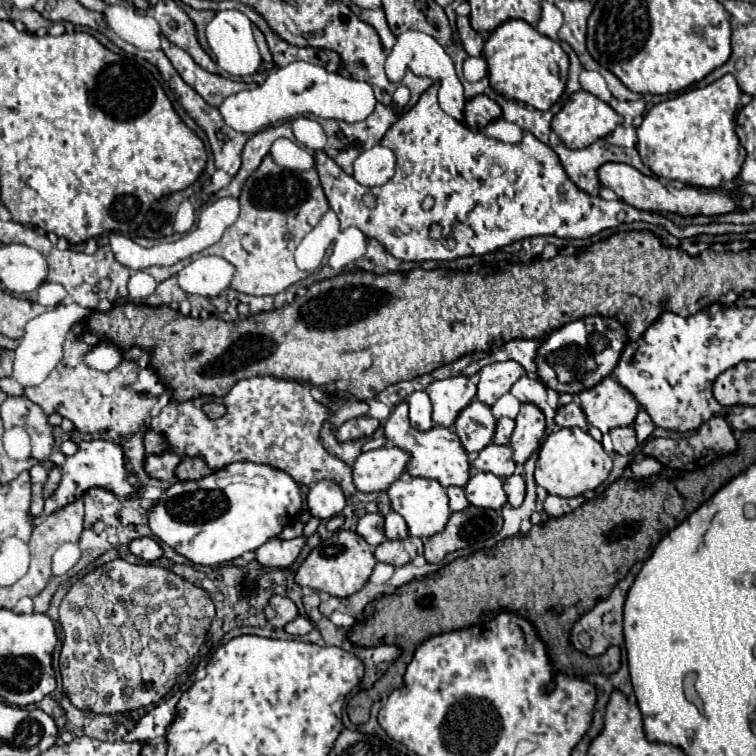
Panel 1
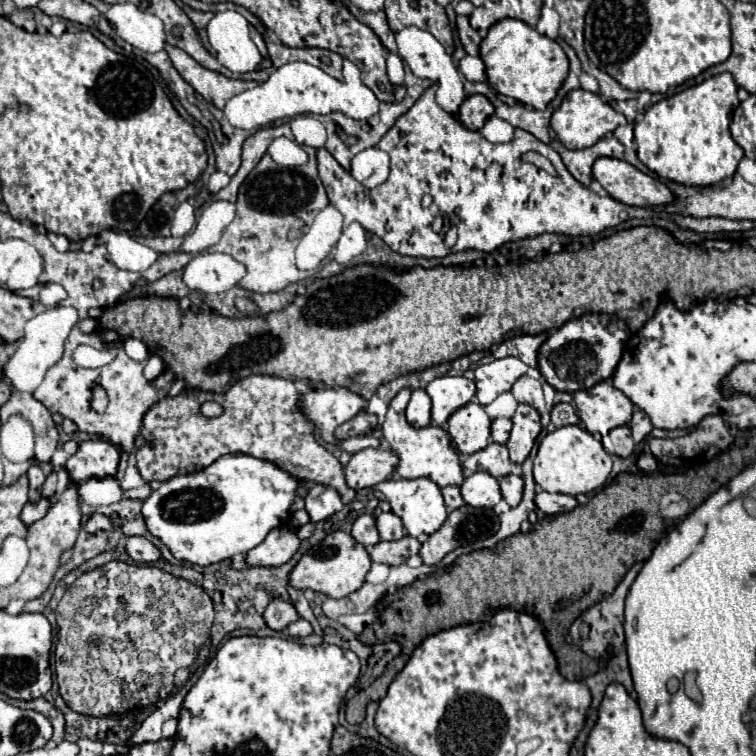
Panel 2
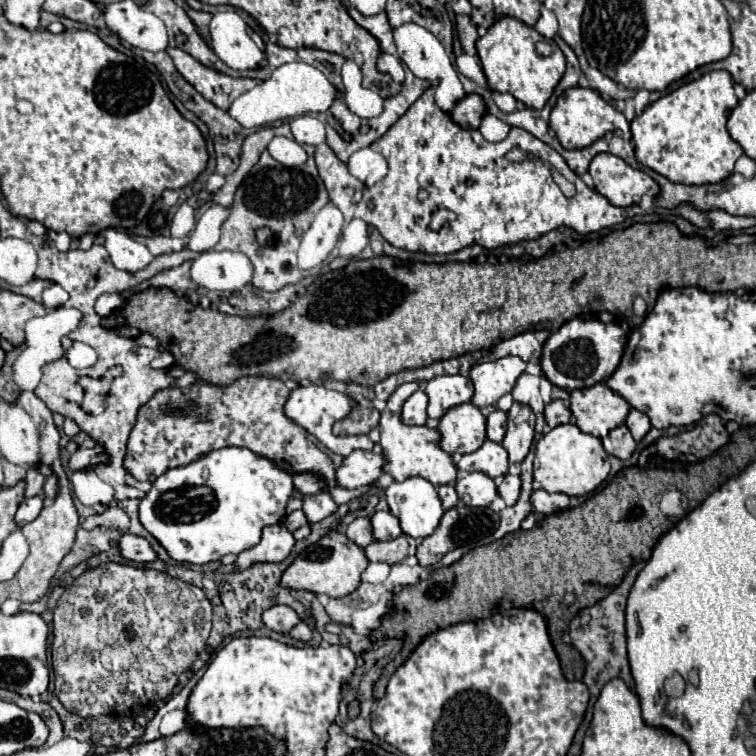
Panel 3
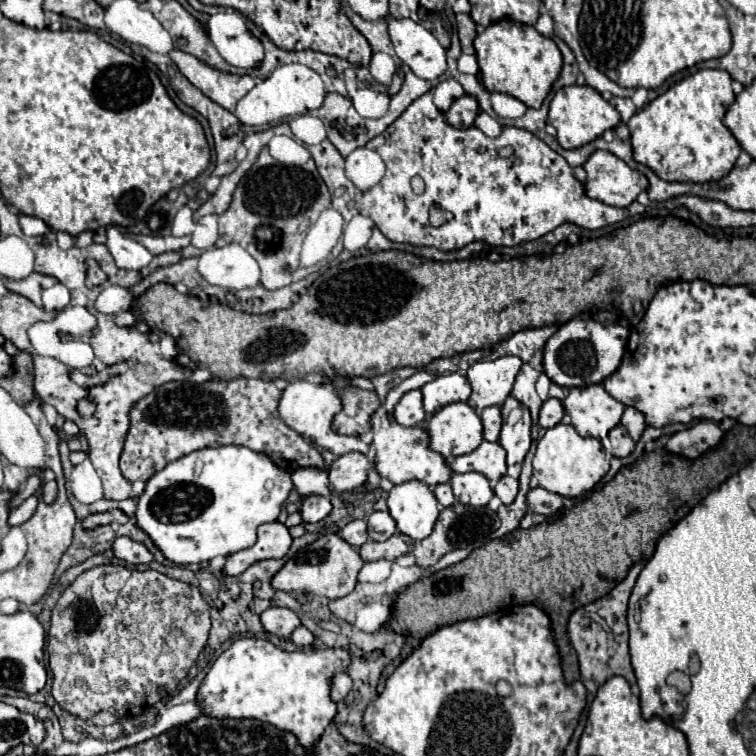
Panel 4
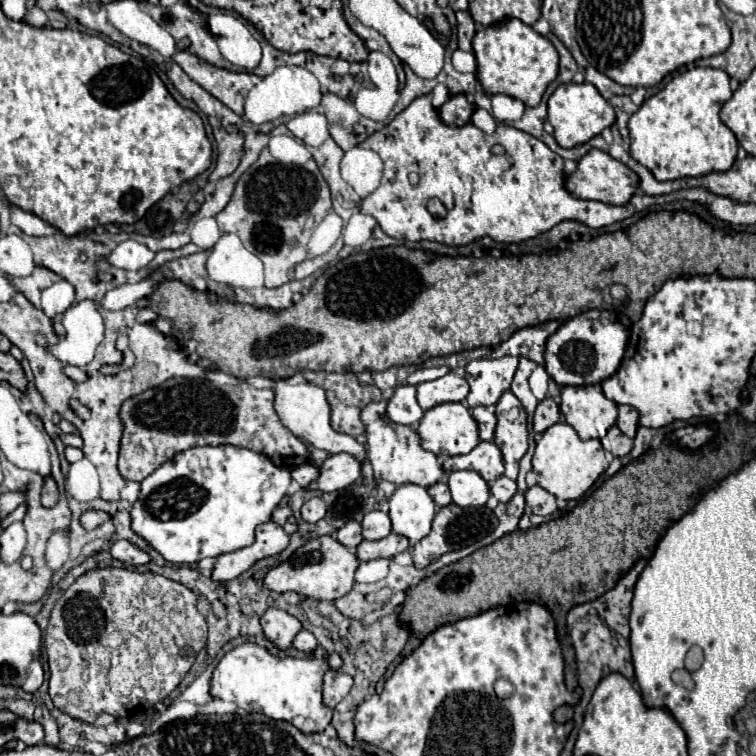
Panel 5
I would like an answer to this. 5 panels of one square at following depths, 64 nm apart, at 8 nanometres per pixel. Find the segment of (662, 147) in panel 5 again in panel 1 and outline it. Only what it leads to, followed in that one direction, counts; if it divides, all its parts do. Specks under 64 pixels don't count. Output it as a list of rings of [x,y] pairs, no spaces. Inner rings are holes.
[[[726,74],[704,88],[688,90],[652,106],[638,128],[640,158],[658,178],[678,180],[688,186],[716,188],[722,182],[734,180],[746,160],[746,150],[740,146],[736,134],[740,96],[736,78]]]

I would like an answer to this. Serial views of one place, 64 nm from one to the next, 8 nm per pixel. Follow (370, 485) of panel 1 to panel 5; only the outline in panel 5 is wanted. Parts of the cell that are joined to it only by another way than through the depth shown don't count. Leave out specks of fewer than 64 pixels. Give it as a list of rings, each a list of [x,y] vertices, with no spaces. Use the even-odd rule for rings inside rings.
[[[334,454],[320,466],[320,478],[310,484],[322,492],[336,492],[362,478],[362,462],[352,454]]]

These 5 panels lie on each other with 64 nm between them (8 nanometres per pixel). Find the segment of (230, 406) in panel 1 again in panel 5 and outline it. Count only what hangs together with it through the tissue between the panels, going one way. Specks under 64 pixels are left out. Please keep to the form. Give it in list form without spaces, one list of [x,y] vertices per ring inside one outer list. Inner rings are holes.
[[[170,378],[164,384],[126,400],[120,418],[124,420],[124,436],[120,442],[118,470],[124,480],[142,482],[160,464],[196,446],[234,444],[260,452],[286,470],[294,470],[310,460],[306,444],[280,424],[274,410],[274,392],[270,388],[256,388],[248,382],[216,386],[204,382],[204,378]]]

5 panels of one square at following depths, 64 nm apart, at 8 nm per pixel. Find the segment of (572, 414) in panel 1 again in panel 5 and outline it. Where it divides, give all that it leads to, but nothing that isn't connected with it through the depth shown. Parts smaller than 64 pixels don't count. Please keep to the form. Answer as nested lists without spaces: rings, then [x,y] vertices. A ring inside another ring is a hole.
[[[544,398],[534,414],[534,432],[544,432],[560,420],[560,408],[554,398]]]

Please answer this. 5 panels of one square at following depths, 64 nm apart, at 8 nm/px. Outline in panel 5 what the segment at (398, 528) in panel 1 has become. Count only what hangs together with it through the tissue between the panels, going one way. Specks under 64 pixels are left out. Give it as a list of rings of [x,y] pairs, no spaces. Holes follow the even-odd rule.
[[[368,512],[362,520],[362,536],[366,540],[382,540],[392,532],[392,522],[386,512]]]

